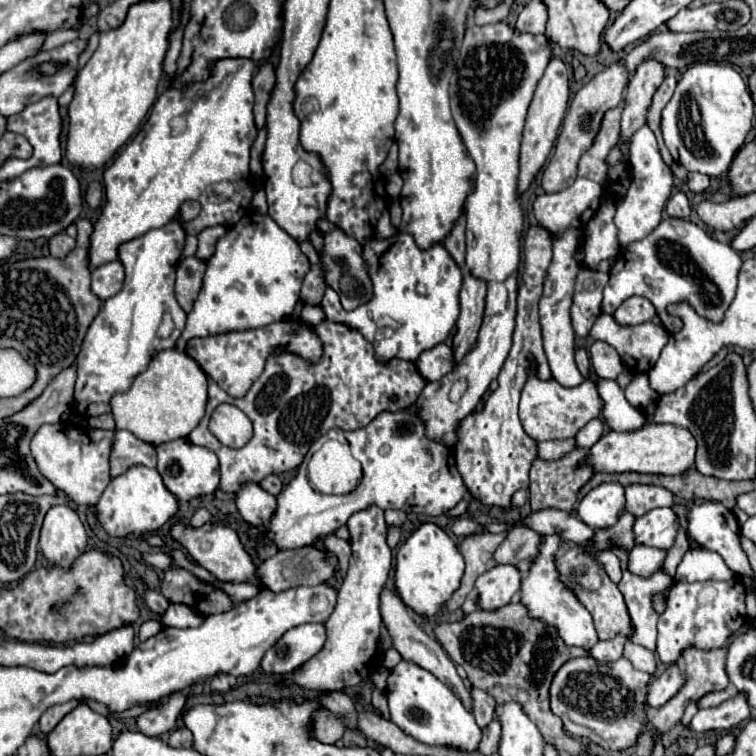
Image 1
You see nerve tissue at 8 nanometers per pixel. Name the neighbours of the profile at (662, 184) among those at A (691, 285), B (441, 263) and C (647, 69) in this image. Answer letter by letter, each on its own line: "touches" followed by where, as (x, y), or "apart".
A: touches (645, 235)
B: apart
C: touches (636, 130)

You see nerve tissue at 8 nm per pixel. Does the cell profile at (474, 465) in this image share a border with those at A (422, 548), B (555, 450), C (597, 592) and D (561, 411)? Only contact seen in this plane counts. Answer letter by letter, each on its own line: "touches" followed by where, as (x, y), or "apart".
A: apart
B: touches (536, 451)
C: apart
D: touches (518, 405)

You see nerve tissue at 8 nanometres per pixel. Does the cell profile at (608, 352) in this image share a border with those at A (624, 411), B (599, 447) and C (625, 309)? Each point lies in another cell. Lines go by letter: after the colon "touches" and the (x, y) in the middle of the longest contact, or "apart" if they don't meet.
A: touches (605, 378)
B: apart
C: apart

